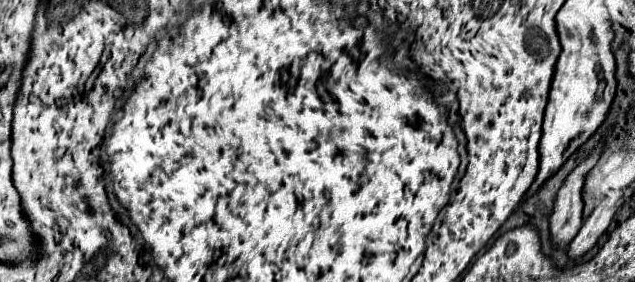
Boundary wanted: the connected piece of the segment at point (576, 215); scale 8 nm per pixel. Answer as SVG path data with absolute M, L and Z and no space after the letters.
M599 144L595 148L595 152L569 174L569 178L565 180L563 188L557 194L555 210L549 220L553 248L561 248L561 250L567 248L583 224L583 220L581 220L581 210L583 210L581 186L583 186L585 174L591 170L591 166L601 156L601 148L603 148L603 144Z

